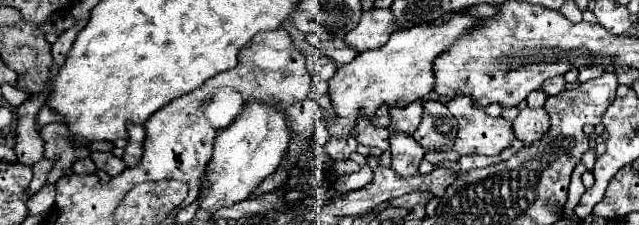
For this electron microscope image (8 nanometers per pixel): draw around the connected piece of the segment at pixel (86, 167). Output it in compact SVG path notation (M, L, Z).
M82 158L82 160L76 160L72 164L72 170L76 174L94 174L96 172L96 166L94 166L94 162L90 158Z

